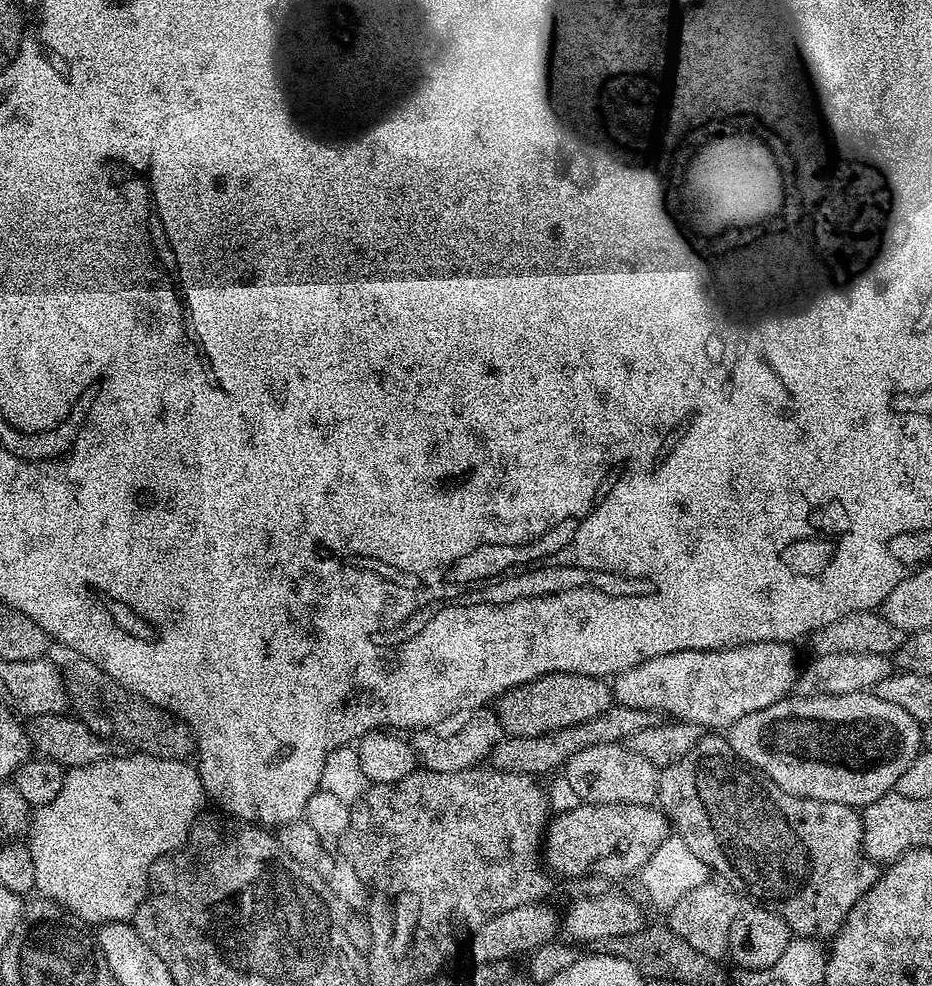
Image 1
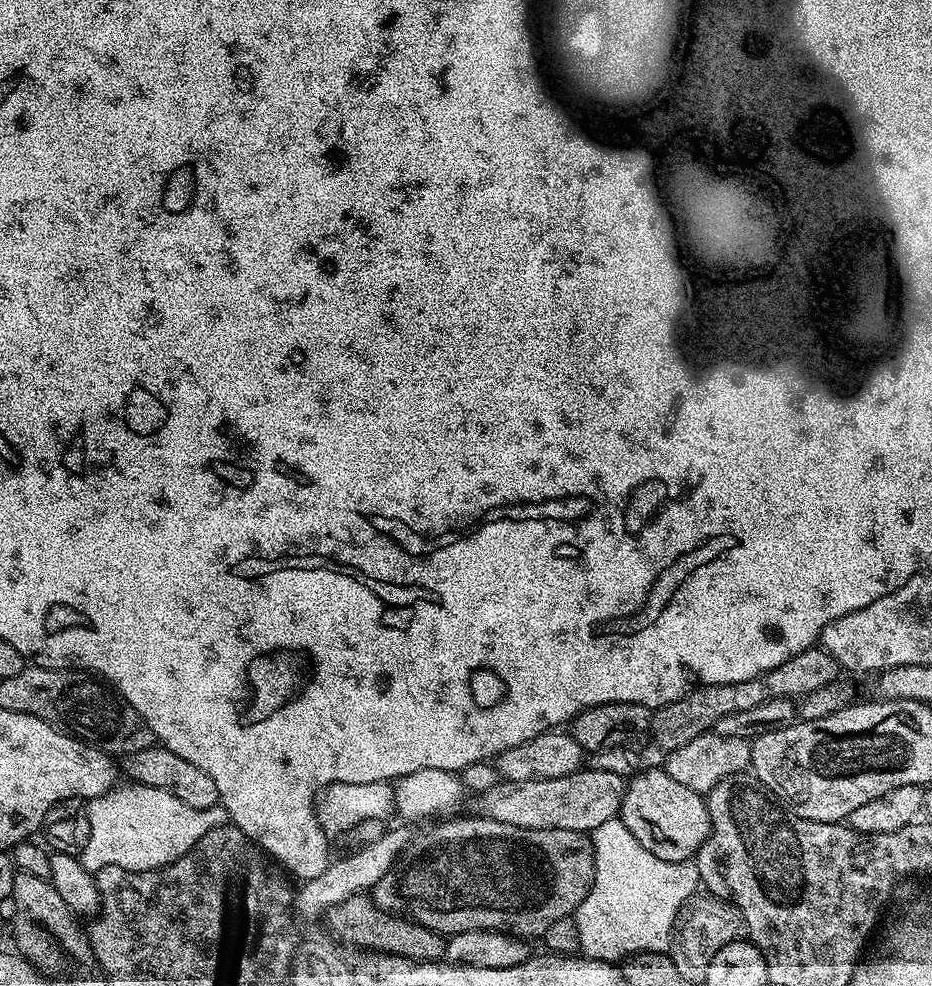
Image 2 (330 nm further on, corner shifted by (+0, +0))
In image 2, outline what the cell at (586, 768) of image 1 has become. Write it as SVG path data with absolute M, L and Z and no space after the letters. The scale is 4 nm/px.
M662 770L639 773L627 781L618 803L618 819L634 840L657 860L684 862L708 837L708 808L701 793L674 782Z

